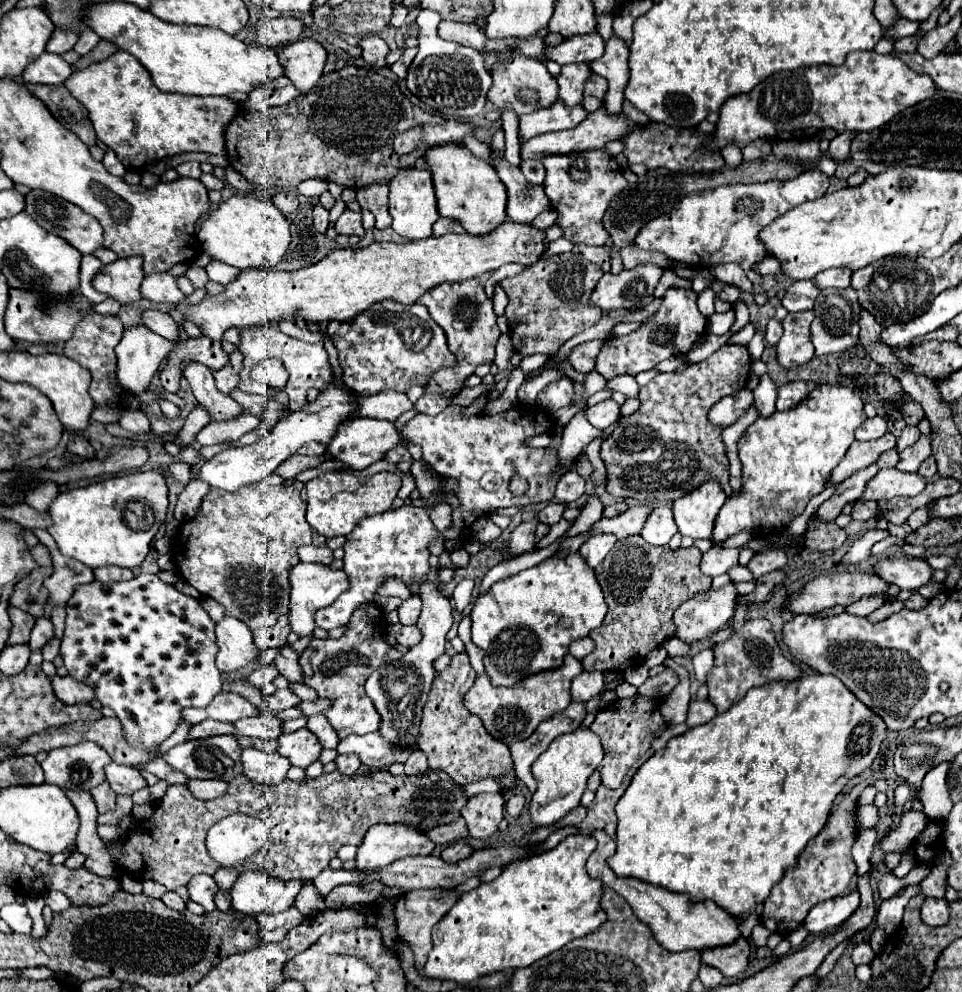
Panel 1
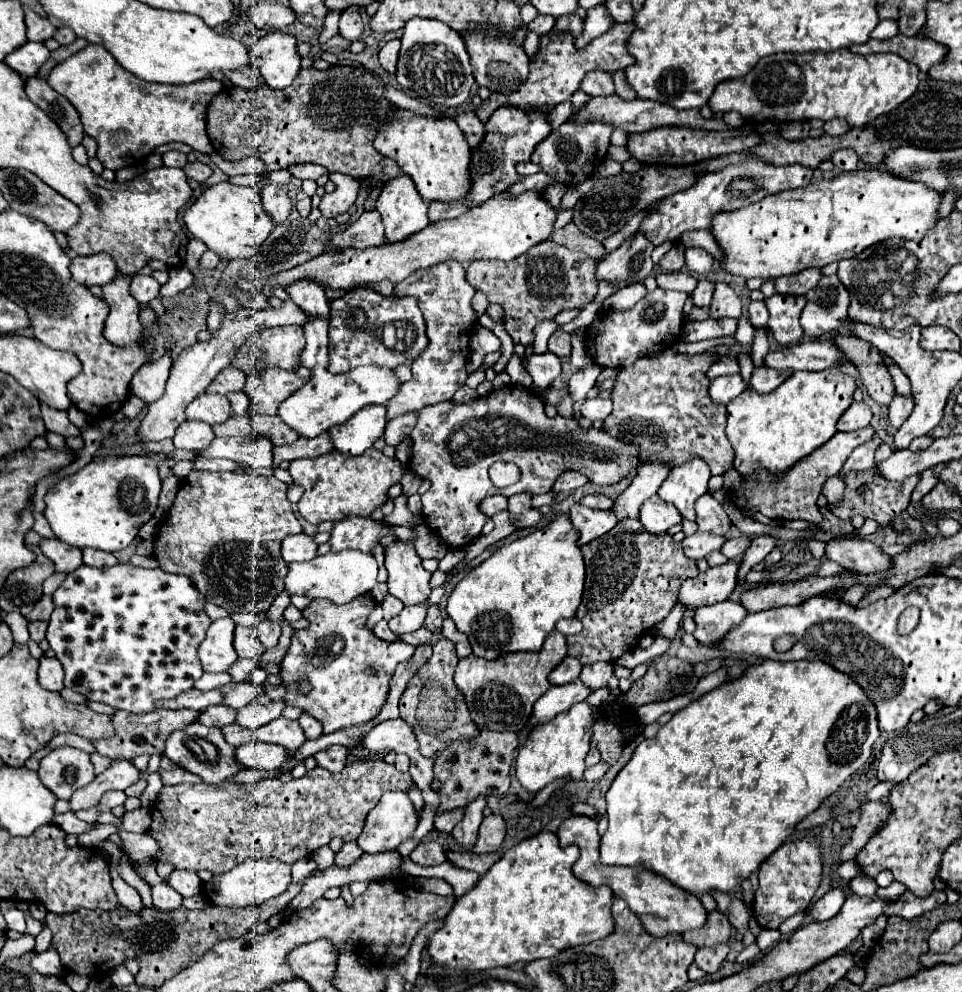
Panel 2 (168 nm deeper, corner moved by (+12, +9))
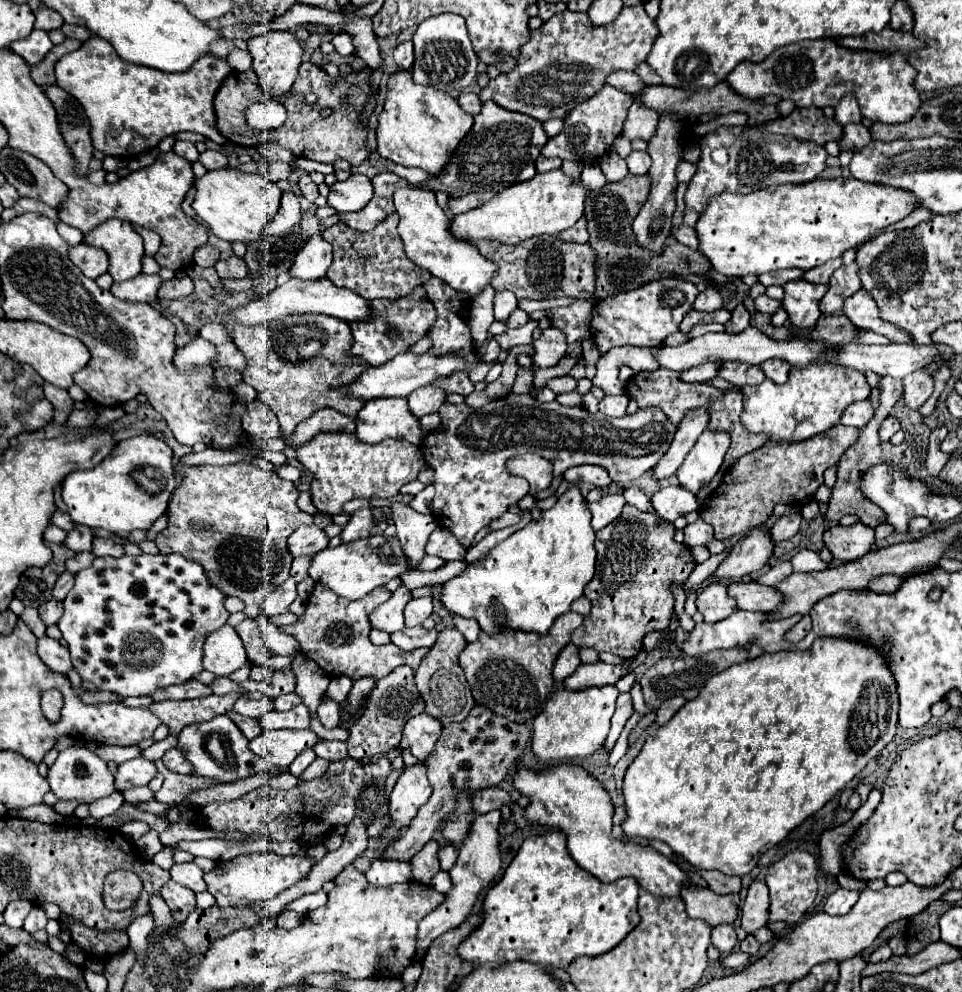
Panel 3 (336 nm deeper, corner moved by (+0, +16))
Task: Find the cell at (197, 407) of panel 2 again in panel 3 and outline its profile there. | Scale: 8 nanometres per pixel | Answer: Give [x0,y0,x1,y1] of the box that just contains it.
[241,400,281,438]

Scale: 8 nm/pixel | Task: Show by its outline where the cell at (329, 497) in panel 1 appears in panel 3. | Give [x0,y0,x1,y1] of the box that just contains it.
[297,434,425,516]

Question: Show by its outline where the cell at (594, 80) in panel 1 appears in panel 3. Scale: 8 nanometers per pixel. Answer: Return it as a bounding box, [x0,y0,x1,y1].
[607,70,645,94]

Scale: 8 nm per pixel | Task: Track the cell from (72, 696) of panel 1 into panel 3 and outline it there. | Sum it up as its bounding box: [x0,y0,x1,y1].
[37,636,71,676]

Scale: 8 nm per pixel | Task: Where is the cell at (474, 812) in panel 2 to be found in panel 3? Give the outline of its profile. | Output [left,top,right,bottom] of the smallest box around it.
[417,810,501,960]

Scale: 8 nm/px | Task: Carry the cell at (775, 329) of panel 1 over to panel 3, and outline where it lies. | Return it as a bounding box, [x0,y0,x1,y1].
[755,296,781,314]

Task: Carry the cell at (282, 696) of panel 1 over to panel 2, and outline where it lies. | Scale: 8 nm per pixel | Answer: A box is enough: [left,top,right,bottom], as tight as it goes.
[217,681,259,709]

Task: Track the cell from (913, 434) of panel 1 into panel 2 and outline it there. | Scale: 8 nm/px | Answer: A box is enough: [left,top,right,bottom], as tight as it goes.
[889,393,913,429]

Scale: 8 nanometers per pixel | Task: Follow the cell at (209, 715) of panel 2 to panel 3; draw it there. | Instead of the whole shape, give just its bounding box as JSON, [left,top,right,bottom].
[233,696,273,718]

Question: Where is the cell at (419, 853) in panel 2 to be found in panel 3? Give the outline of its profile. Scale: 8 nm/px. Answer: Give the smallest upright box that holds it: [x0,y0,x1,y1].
[411,840,441,884]

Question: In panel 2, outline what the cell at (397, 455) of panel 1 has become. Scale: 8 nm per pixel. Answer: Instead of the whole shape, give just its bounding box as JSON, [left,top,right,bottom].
[385,413,417,445]

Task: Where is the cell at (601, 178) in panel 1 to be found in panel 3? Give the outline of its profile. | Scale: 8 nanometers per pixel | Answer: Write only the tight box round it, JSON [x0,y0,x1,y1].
[541,84,633,162]

